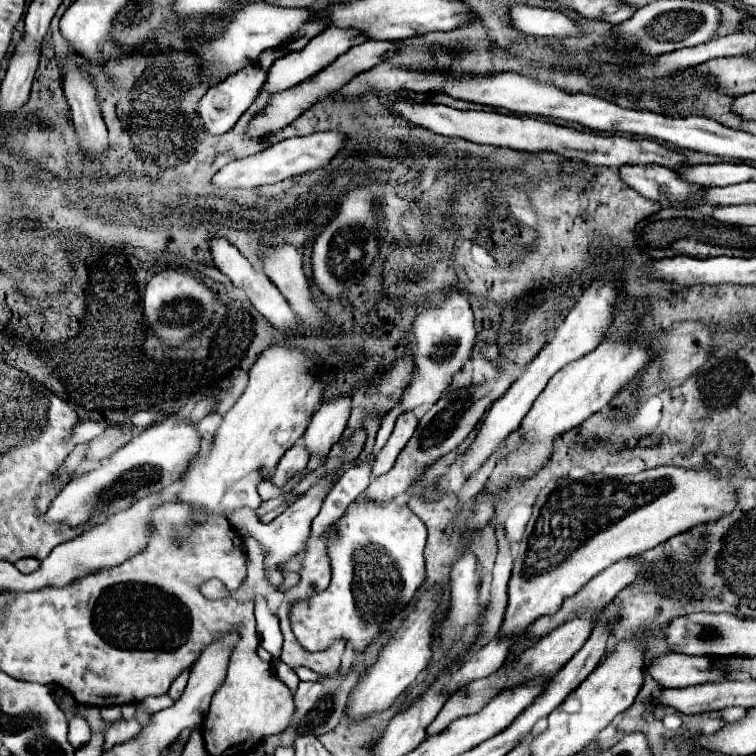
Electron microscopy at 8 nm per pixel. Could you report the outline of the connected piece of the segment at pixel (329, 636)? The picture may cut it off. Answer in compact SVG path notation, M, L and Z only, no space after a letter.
M359 498L349 506L347 514L343 514L333 526L333 534L327 540L327 550L331 558L333 578L325 592L309 598L299 600L291 608L291 626L305 650L309 652L321 652L327 650L337 638L345 638L347 646L351 646L357 652L363 652L367 644L379 634L379 630L397 614L403 610L417 588L425 580L425 562L423 562L423 548L427 540L425 524L409 510L405 500L393 500L389 504L381 502L369 502Z

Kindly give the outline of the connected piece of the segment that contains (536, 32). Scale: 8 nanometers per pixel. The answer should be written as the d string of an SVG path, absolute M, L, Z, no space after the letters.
M515 4L511 8L511 22L525 34L533 36L577 36L581 32L563 12L547 8L531 8Z

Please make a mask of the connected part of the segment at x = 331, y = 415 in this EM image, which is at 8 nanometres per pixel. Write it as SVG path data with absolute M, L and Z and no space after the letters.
M341 396L335 400L325 402L313 416L311 422L303 434L303 446L311 456L325 458L333 444L337 444L341 432L345 430L345 424L349 420L353 408L351 396Z

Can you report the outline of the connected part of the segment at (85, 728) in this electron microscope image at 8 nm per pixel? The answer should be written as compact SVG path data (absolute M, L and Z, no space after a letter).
M75 716L69 720L69 730L71 730L71 744L75 750L83 748L89 740L91 740L91 730L89 730L89 724L83 716Z

